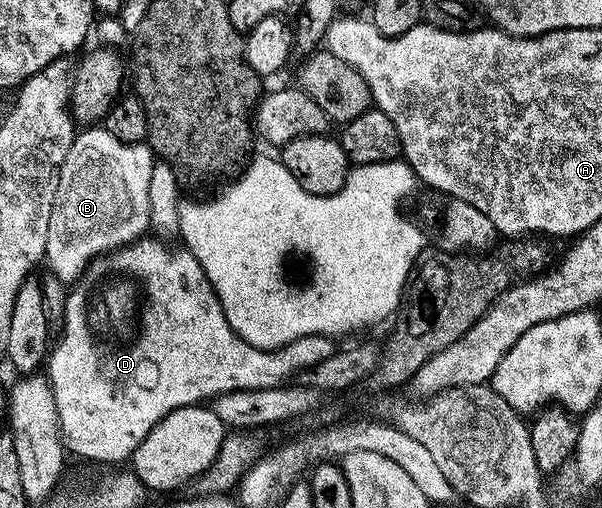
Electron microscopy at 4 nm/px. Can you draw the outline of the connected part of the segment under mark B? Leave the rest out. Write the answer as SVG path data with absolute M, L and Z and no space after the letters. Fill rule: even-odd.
M84 127L77 132L58 175L58 191L54 195L54 211L50 211L50 231L44 248L46 265L56 272L58 280L67 283L79 281L94 258L131 245L149 232L152 223L150 171L153 164L154 154L147 143L123 141L103 127Z

